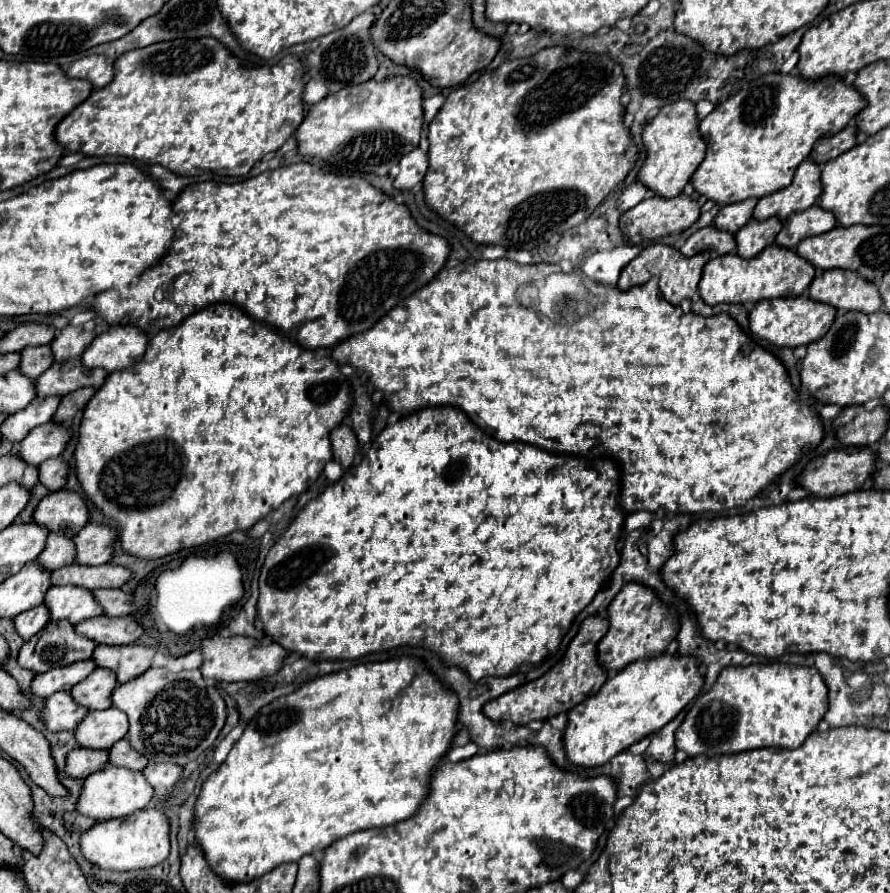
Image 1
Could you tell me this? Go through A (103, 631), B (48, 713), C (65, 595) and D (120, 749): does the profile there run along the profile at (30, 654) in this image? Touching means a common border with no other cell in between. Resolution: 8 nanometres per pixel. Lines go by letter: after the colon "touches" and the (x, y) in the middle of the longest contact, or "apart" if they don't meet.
A: touches (83, 635)
B: apart
C: touches (64, 619)
D: apart

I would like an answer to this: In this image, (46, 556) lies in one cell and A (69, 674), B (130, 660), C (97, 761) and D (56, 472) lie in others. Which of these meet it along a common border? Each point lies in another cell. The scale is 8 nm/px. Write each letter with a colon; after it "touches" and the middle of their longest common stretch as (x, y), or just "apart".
A: apart
B: apart
C: apart
D: apart

